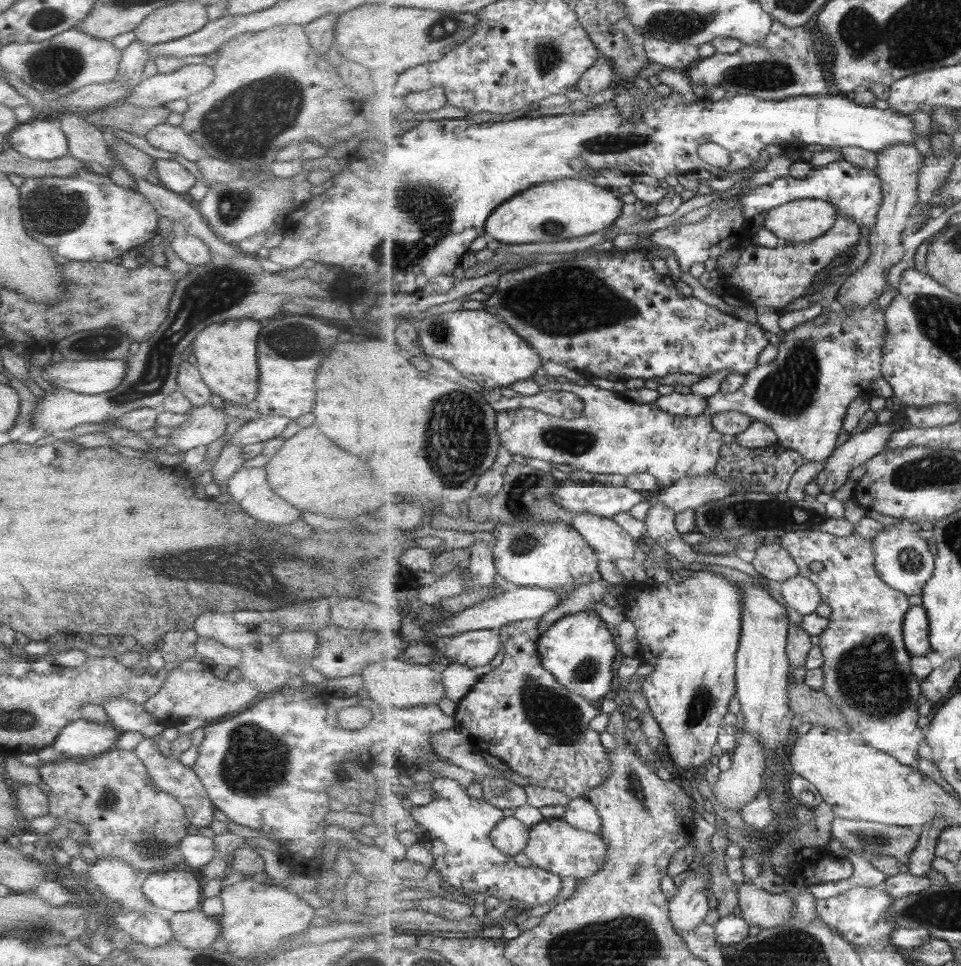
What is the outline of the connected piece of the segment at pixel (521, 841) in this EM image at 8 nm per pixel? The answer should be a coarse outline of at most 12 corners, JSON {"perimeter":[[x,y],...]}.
{"perimeter":[[505,817],[492,841],[507,856],[524,853],[531,828]]}

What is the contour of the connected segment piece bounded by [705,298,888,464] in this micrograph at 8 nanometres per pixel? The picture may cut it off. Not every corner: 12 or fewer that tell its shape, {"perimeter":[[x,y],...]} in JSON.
{"perimeter":[[833,306],[707,397],[805,463],[837,449],[883,376],[886,309]]}

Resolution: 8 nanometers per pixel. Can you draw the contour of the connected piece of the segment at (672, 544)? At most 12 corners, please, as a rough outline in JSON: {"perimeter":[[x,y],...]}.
{"perimeter":[[653,503],[644,540],[684,564],[709,562],[677,529],[673,508]]}

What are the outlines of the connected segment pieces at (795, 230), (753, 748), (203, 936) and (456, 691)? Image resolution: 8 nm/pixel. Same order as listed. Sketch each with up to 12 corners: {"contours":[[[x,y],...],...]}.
{"contours":[[[793,200],[760,221],[782,242],[809,242],[833,228],[826,200]],[[741,733],[732,768],[711,788],[739,812],[764,786],[765,745]],[[195,909],[174,912],[171,938],[188,950],[219,939],[216,918]],[[446,661],[446,696],[464,699],[481,677],[475,669]]]}

